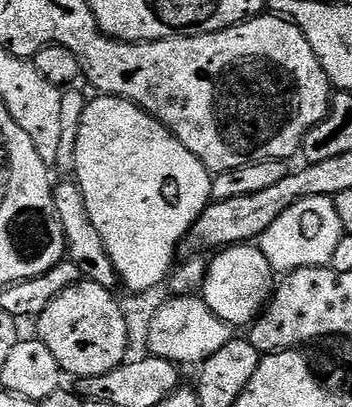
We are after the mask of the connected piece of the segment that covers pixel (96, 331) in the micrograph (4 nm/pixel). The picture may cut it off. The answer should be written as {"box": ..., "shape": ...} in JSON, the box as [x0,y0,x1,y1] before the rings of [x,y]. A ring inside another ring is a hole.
{"box":[36,279,129,378],"shape":[[[85,279],[77,281],[72,287],[68,287],[64,291],[60,291],[60,295],[56,295],[56,299],[52,299],[52,303],[48,303],[48,307],[44,307],[44,311],[39,313],[36,318],[38,324],[37,340],[44,343],[44,347],[48,347],[48,351],[52,351],[52,355],[56,355],[56,363],[62,368],[63,374],[72,375],[71,378],[87,377],[88,375],[102,375],[108,371],[112,371],[116,366],[123,364],[127,360],[129,345],[128,325],[125,323],[125,311],[120,301],[113,297],[111,290],[107,286],[100,283],[92,283]]]}

